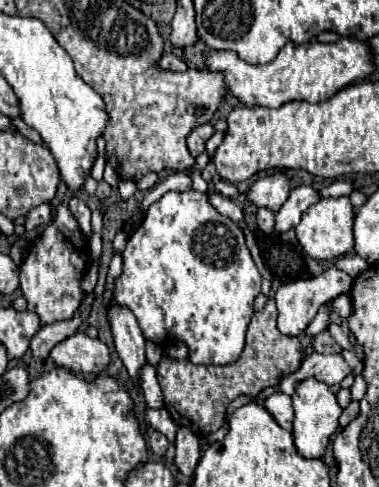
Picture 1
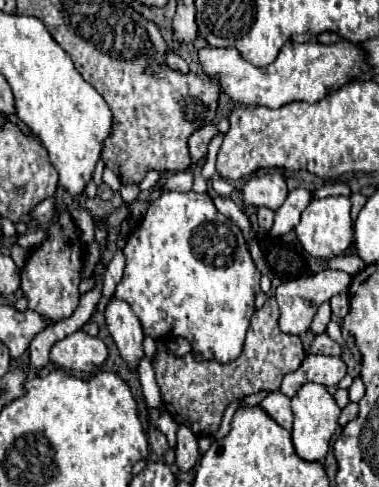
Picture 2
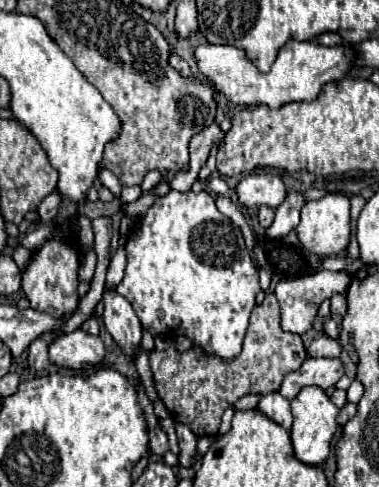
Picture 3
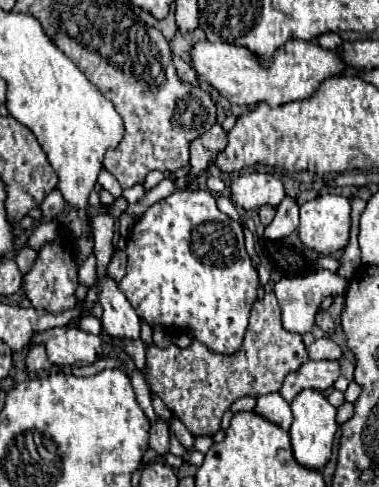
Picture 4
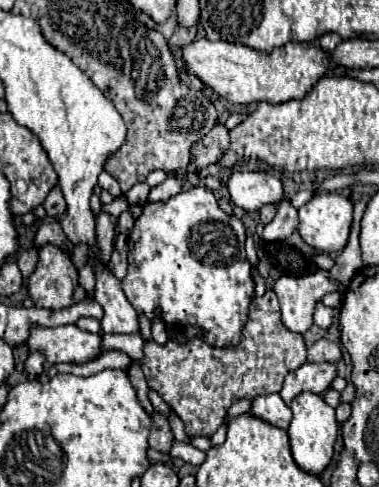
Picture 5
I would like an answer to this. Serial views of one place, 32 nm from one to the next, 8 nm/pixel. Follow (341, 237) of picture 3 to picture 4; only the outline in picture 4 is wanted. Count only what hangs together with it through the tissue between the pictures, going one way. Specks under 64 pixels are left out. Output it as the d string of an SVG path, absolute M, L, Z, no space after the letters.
M324 192L320 198L304 202L300 206L298 236L306 248L322 256L330 256L330 254L344 250L348 244L348 236L350 236L350 200L340 194Z

